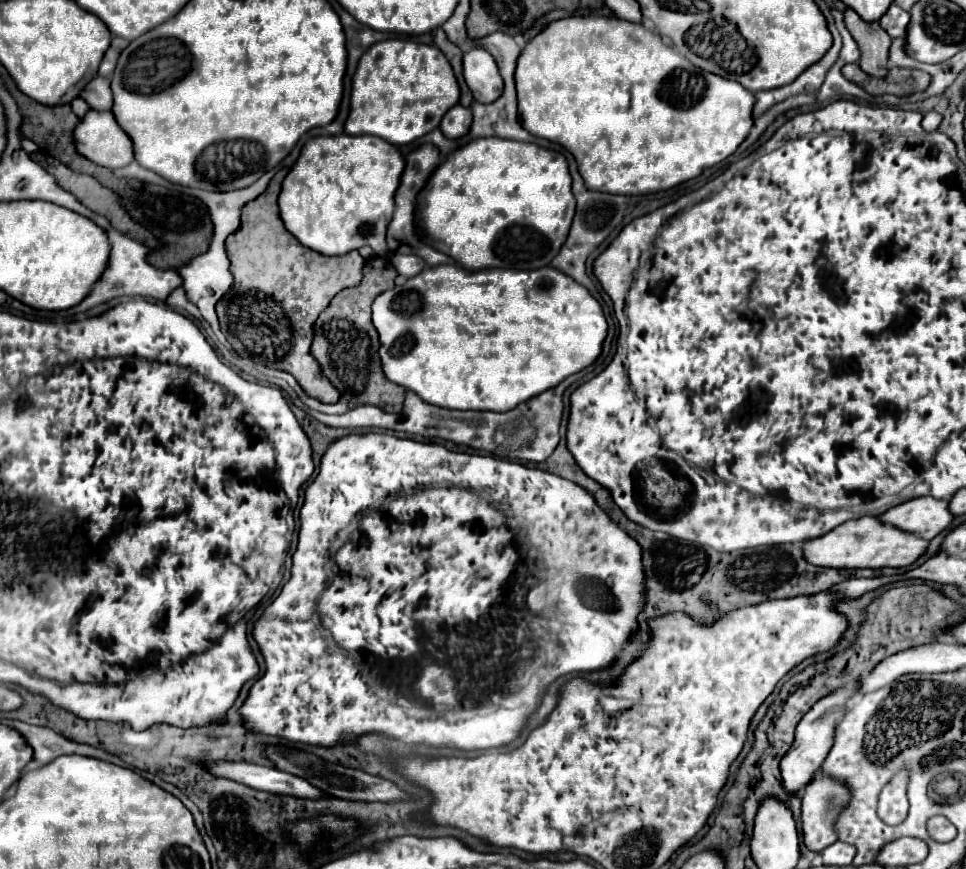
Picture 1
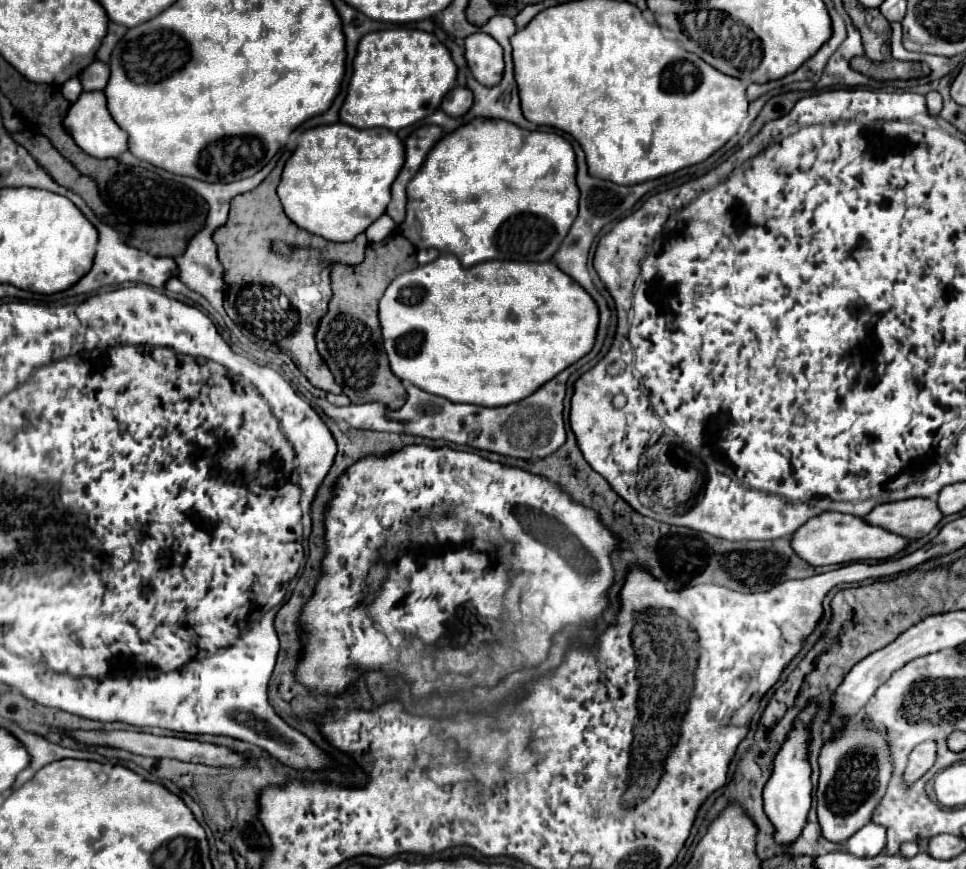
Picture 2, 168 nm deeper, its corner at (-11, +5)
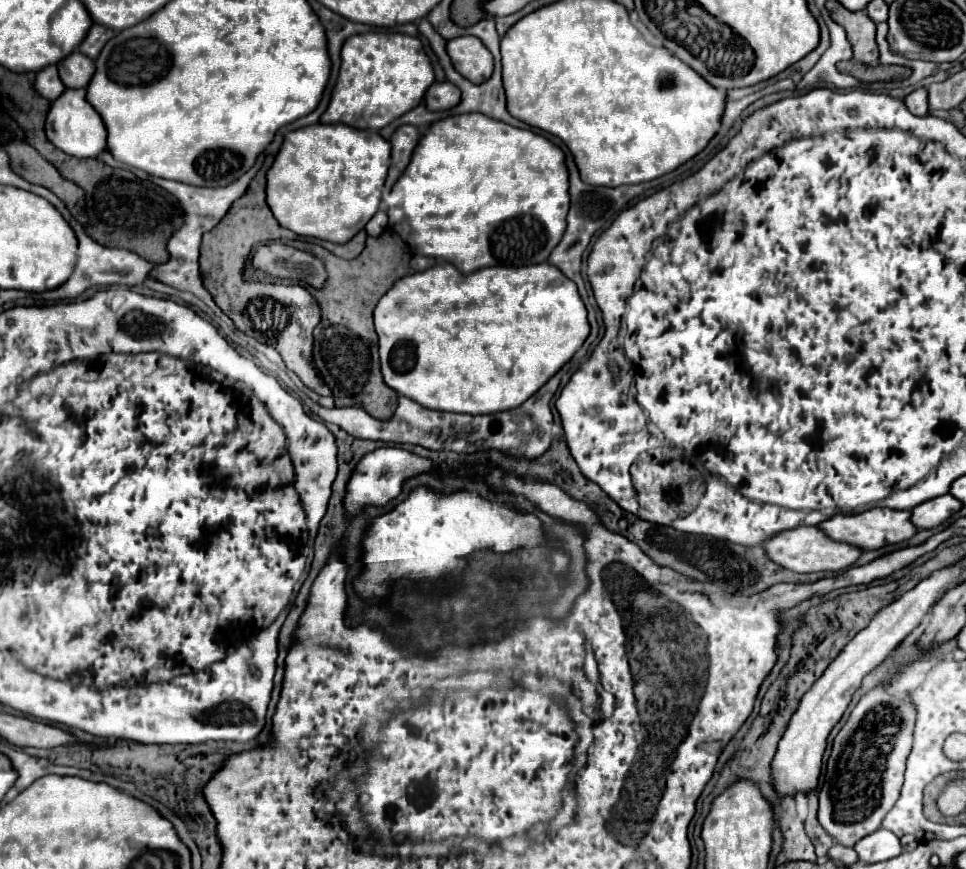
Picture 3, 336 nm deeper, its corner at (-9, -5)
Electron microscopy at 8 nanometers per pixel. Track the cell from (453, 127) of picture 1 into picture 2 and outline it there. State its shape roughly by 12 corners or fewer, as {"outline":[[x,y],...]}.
{"outline":[[452,89],[444,99],[442,111],[450,117],[462,117],[470,111],[472,91]]}

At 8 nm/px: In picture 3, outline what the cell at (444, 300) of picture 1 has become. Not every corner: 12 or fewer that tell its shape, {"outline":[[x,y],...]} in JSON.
{"outline":[[452,263],[378,301],[388,387],[522,405],[584,343],[548,263]]}

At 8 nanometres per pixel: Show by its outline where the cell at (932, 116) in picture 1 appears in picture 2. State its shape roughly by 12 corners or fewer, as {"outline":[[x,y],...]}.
{"outline":[[936,91],[926,95],[926,105],[932,115],[942,111],[942,97]]}

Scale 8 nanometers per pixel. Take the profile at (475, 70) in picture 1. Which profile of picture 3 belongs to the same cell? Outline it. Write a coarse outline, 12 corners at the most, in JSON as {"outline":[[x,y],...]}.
{"outline":[[478,37],[450,39],[454,69],[472,83],[490,77],[494,61]]}

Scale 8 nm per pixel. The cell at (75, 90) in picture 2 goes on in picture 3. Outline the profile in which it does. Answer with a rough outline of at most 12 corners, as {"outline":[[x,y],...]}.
{"outline":[[56,67],[36,73],[34,89],[48,101],[62,95],[66,87]]}

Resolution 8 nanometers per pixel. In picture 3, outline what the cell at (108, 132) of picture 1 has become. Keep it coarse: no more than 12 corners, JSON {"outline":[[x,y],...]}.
{"outline":[[84,89],[50,103],[46,135],[74,157],[106,149],[106,127]]}

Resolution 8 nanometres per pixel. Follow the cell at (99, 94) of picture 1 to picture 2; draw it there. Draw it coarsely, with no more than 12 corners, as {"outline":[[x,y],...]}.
{"outline":[[94,61],[80,73],[84,91],[104,91],[110,67]]}

